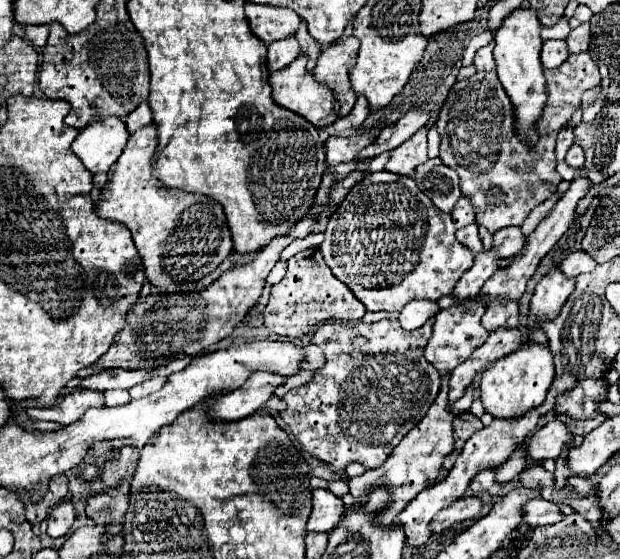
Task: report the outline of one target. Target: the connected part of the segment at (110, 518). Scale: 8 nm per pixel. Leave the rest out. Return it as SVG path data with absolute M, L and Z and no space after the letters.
M129 480L121 482L119 488L111 488L89 498L87 516L95 524L121 522L127 512L127 504L129 504Z

